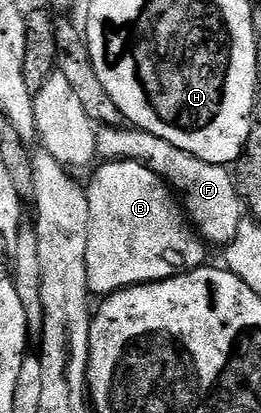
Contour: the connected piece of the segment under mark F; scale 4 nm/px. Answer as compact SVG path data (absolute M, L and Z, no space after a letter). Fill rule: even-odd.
M107 125L97 129L97 157L105 161L137 161L140 165L145 165L151 171L155 171L155 175L164 179L179 198L194 230L210 246L213 244L224 247L231 239L235 239L235 231L243 219L243 202L237 196L233 186L233 174L226 166L207 163L203 159L175 147L175 143L167 143L167 139L159 139L159 135L151 135L142 129L122 127L121 125Z

